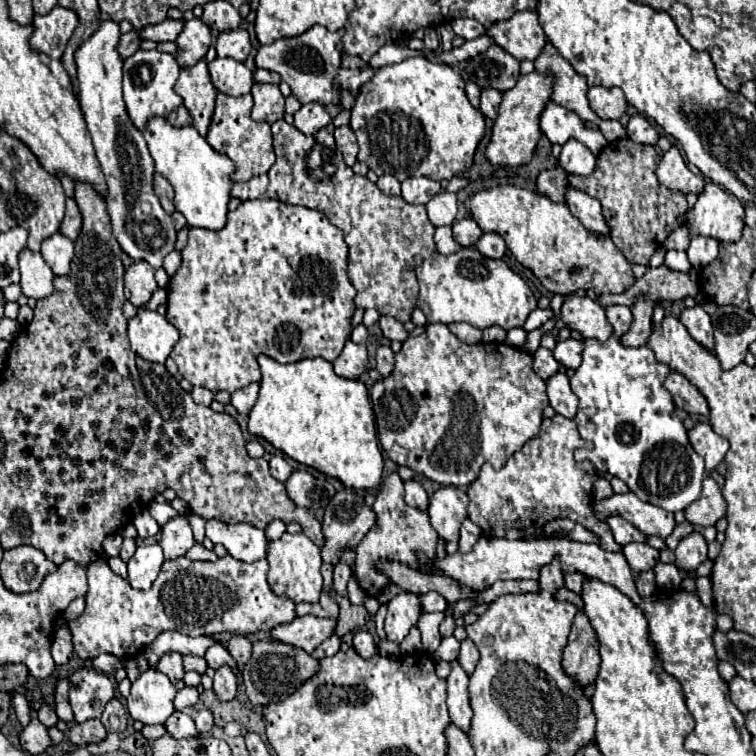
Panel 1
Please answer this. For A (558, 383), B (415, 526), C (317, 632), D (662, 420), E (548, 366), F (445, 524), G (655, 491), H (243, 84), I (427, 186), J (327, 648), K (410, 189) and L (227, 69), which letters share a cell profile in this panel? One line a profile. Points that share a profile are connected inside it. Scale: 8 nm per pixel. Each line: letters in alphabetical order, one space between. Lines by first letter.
A
B
C
D G
E
F
H L
I K
J

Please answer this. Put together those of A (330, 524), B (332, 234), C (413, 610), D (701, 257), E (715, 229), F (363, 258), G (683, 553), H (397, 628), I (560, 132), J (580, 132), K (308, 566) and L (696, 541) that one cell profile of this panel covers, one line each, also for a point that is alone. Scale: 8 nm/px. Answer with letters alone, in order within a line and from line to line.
A
B
C H
D
E
F
G L
I J
K

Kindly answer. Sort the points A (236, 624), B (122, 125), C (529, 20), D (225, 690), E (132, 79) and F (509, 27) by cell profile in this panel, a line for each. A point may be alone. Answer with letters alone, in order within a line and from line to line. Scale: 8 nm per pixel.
A
B
C F
D
E

